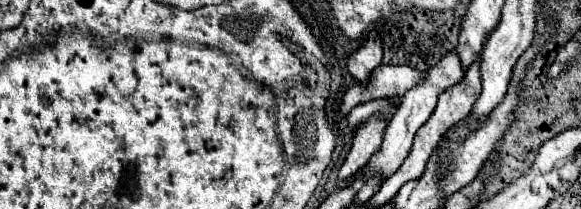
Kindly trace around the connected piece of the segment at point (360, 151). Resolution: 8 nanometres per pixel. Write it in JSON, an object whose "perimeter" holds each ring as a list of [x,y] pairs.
{"perimeter":[[[370,119],[368,123],[362,123],[362,127],[354,135],[352,149],[338,171],[340,181],[356,175],[366,165],[366,159],[370,159],[370,155],[378,151],[386,125],[388,123],[382,123],[382,119]]]}

